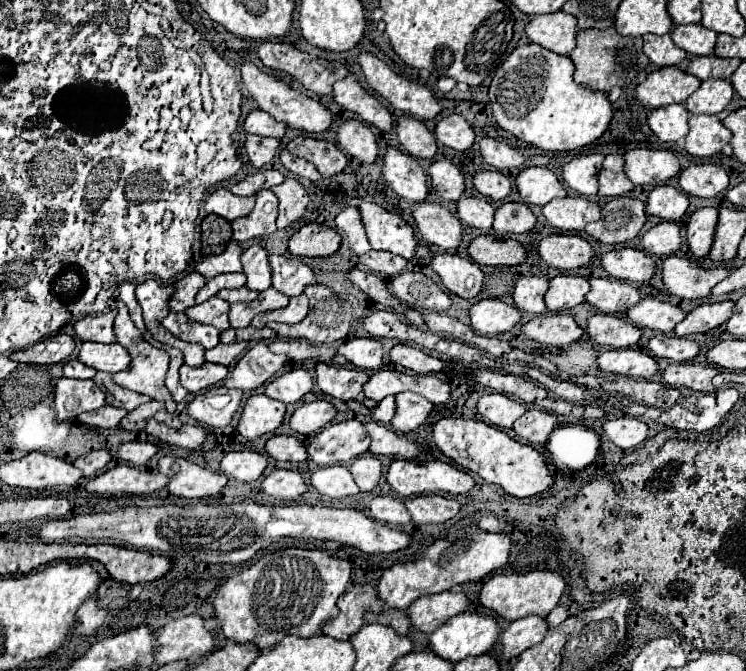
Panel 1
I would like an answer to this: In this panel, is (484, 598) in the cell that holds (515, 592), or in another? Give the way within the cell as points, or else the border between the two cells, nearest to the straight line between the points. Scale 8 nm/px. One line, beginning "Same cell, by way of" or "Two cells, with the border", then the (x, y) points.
Same cell, by way of (500, 589)

